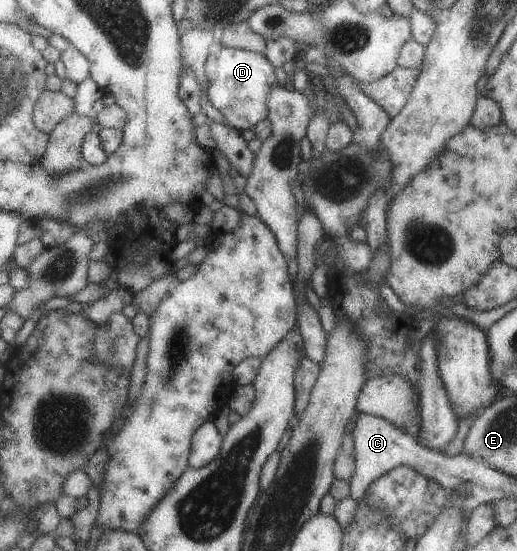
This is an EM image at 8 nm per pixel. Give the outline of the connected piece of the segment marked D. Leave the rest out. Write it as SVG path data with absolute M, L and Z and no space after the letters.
M237 48L210 51L204 61L206 95L210 105L221 114L228 128L242 133L266 118L268 93L277 86L274 68L262 54Z

